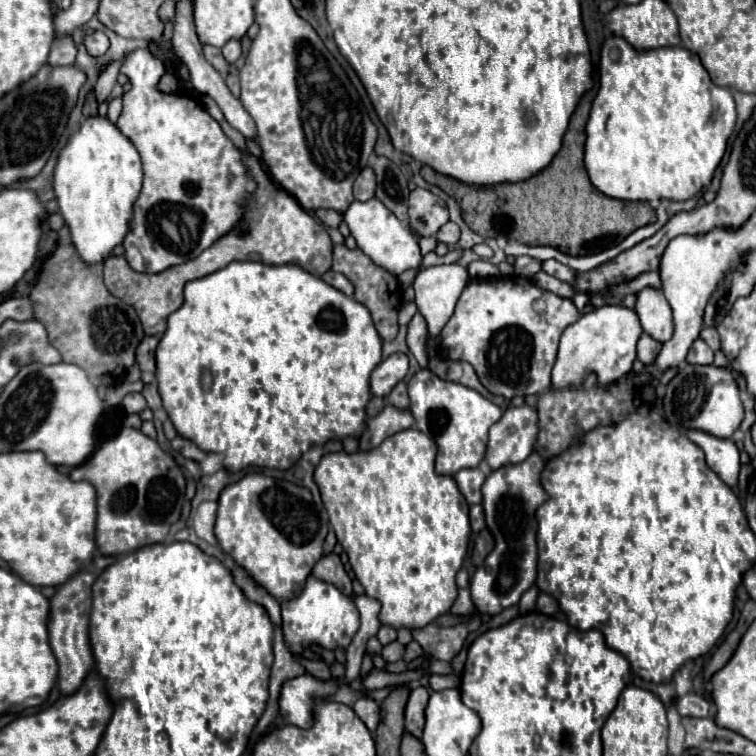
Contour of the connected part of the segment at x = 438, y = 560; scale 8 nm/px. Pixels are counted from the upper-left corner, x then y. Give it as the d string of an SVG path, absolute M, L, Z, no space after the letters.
M411 427L411 429L399 431L399 433L391 435L391 437L387 437L379 447L375 447L371 451L327 453L327 455L321 457L321 461L315 467L315 483L317 483L317 487L321 491L321 499L325 503L327 513L329 513L329 519L331 519L331 525L335 529L337 541L343 545L345 553L349 555L349 563L351 563L351 567L355 571L355 577L361 581L361 585L365 587L367 595L381 603L381 613L379 613L381 623L389 625L393 629L425 627L427 623L431 623L433 619L437 619L445 611L449 611L453 601L457 599L455 575L461 569L463 559L467 555L467 549L469 549L469 533L471 533L471 527L469 527L469 503L465 503L465 497L457 489L457 483L455 483L453 477L443 477L443 475L435 473L435 467L433 467L435 455L437 455L437 445L433 443L433 439L427 437L425 433L421 433L419 429Z

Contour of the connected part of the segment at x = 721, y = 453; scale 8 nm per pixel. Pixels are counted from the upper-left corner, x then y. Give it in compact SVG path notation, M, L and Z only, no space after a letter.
M689 429L687 437L697 443L707 457L707 465L729 485L737 485L737 475L739 475L739 449L731 439L719 439L715 435L709 435L699 429Z

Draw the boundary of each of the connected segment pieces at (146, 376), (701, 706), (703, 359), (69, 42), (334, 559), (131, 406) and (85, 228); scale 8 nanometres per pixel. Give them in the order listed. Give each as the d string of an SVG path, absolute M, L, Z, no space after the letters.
M143 337L141 343L137 345L135 357L143 373L143 383L153 383L155 381L155 349L157 349L159 339L157 337Z
M687 693L683 697L675 697L675 709L679 711L681 717L705 717L709 713L709 703L697 695L697 693Z
M695 339L689 353L687 353L687 361L697 363L697 365L711 365L713 363L713 351L703 339Z
M71 37L69 39L55 39L51 53L49 53L49 65L53 65L53 67L73 65L75 55L77 55L77 49L75 49L75 43Z
M329 553L323 555L315 567L313 567L313 575L317 575L317 579L325 579L329 583L333 583L337 589L341 589L343 593L351 593L351 579L345 573L345 567L339 559L339 555Z
M129 393L123 399L123 407L127 413L141 413L147 407L147 401L141 393Z
M87 117L79 129L69 137L67 145L59 151L55 173L53 173L53 189L61 207L61 215L69 225L73 245L85 263L101 263L109 257L111 249L123 243L125 231L129 231L129 219L133 211L133 203L141 191L143 181L143 167L141 157L135 145L119 131L115 123L107 117Z

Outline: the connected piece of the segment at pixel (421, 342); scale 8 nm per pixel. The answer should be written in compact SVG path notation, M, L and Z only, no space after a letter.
M415 313L413 319L409 321L407 347L415 355L415 359L421 368L426 368L429 361L425 351L425 343L427 343L427 323L425 323L421 313Z

